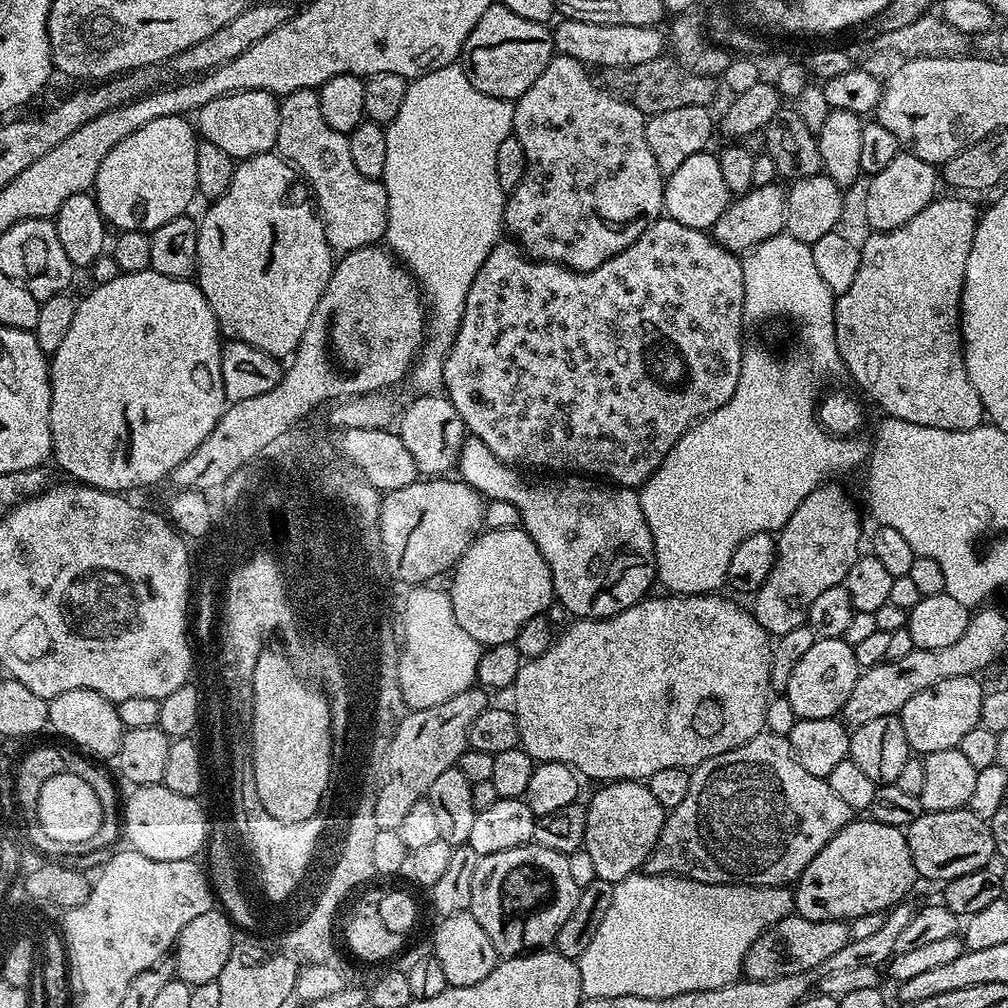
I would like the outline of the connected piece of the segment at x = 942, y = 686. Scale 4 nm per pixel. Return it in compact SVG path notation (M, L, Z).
M976 676L946 678L919 694L914 694L898 713L902 730L906 730L906 742L916 754L927 754L934 750L950 750L960 747L962 737L977 728L982 714L982 698L985 685L979 684Z

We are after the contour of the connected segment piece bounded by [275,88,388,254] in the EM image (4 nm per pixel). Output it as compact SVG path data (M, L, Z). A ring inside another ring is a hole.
M303 88L280 100L278 138L275 151L283 156L310 185L318 201L324 233L333 253L345 254L359 248L379 245L388 235L388 199L380 180L366 178L350 158L347 135L334 130L322 118L317 89Z

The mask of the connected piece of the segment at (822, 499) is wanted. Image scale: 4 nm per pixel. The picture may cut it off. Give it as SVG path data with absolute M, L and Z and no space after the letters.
M825 482L806 497L790 514L786 526L776 536L776 557L774 570L770 570L770 578L762 582L762 586L751 597L750 611L757 622L773 637L779 638L790 634L790 630L805 627L810 605L830 586L843 584L846 574L850 574L850 566L862 554L860 548L860 512L848 492L840 482Z

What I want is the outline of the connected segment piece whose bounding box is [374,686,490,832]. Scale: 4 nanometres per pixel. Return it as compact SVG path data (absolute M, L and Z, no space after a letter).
M473 686L446 698L433 708L409 711L402 718L385 759L384 779L374 804L374 821L379 829L391 832L402 826L403 816L414 802L425 799L442 770L457 767L460 756L469 747L468 732L475 719L490 707L489 693L483 687Z

